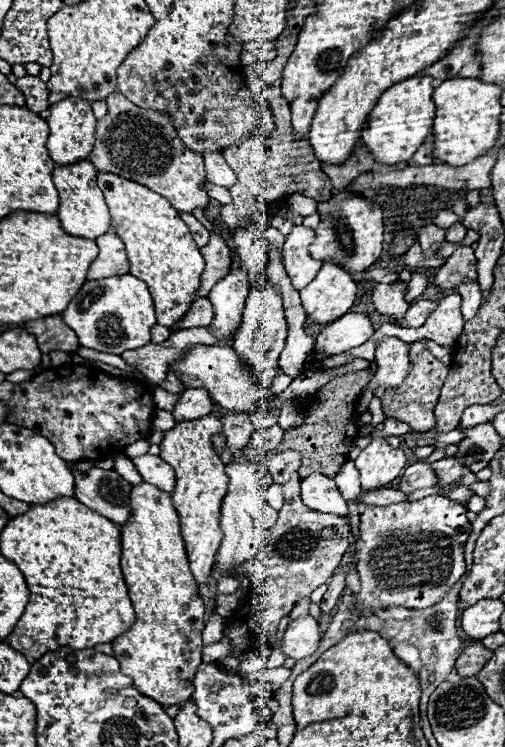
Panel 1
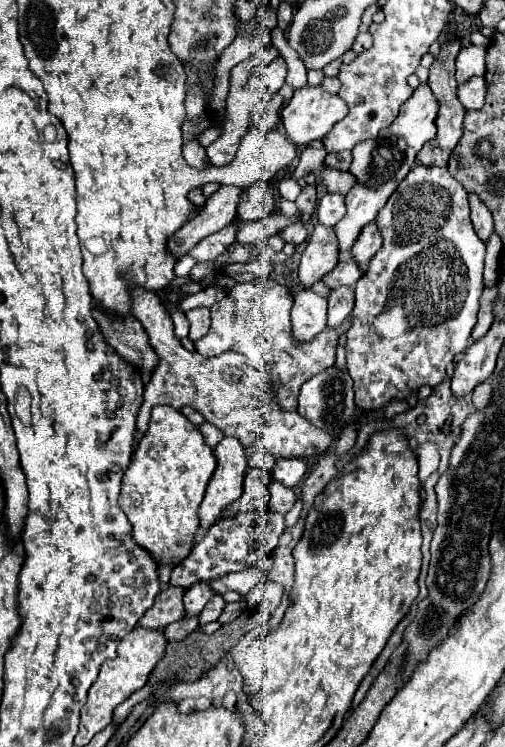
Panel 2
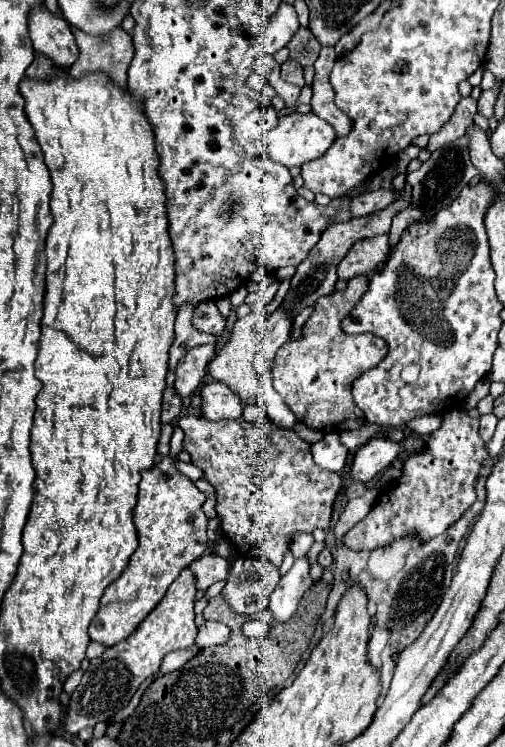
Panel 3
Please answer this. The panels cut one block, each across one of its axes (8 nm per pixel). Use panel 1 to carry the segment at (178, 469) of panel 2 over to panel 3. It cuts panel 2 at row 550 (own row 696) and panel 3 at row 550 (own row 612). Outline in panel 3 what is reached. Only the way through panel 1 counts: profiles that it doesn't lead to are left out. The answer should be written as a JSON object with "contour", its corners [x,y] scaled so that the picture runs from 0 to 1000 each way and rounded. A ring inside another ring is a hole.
{"contour":[[[337,608],[317,613],[297,629],[281,632],[273,675],[265,683],[273,734],[257,744],[238,774],[230,774],[198,801],[198,817],[174,841],[182,857],[222,865],[253,854],[325,801],[333,782],[341,782],[376,752],[404,742],[412,734],[412,696],[400,685],[404,669],[408,664],[384,651],[384,645],[352,632]]]}

